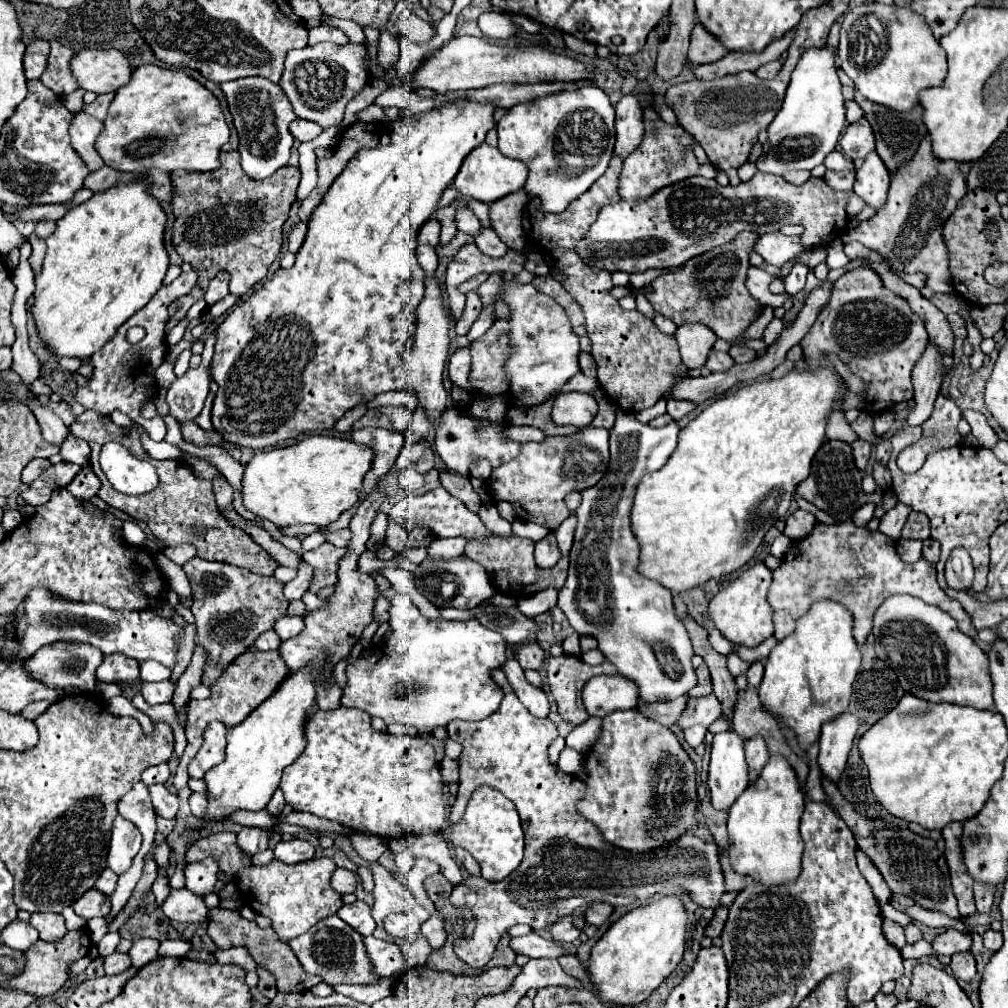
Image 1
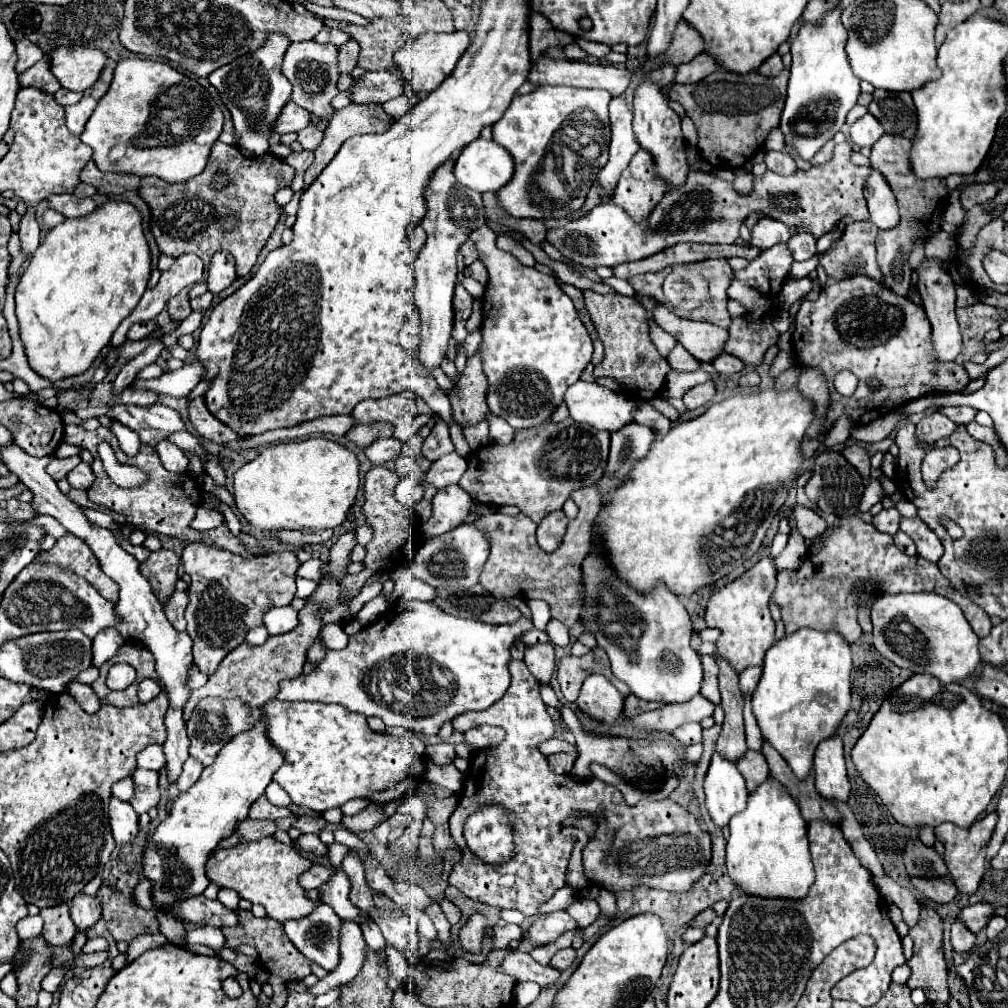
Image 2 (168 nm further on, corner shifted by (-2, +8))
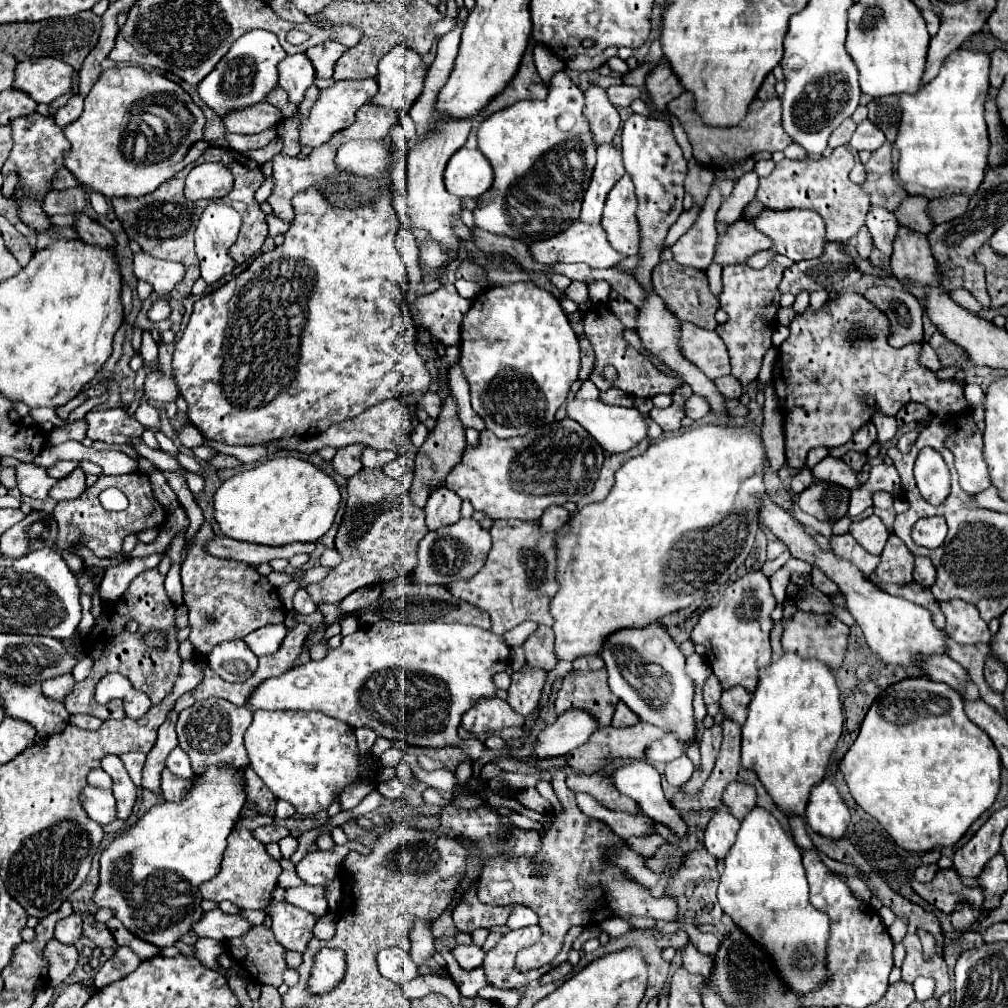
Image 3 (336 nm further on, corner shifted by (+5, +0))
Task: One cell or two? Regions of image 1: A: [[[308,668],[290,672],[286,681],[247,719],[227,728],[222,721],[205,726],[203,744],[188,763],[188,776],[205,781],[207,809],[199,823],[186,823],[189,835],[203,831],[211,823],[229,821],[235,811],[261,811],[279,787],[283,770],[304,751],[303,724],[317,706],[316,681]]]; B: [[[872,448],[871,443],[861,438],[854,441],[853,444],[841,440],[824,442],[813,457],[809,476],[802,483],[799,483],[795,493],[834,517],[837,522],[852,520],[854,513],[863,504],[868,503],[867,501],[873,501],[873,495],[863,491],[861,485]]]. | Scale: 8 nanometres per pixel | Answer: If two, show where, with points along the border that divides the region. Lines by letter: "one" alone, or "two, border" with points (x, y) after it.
A: two, border (228, 728), (225, 734), (223, 757), (203, 778)
B: two, border (851, 444), (853, 462), (863, 472)

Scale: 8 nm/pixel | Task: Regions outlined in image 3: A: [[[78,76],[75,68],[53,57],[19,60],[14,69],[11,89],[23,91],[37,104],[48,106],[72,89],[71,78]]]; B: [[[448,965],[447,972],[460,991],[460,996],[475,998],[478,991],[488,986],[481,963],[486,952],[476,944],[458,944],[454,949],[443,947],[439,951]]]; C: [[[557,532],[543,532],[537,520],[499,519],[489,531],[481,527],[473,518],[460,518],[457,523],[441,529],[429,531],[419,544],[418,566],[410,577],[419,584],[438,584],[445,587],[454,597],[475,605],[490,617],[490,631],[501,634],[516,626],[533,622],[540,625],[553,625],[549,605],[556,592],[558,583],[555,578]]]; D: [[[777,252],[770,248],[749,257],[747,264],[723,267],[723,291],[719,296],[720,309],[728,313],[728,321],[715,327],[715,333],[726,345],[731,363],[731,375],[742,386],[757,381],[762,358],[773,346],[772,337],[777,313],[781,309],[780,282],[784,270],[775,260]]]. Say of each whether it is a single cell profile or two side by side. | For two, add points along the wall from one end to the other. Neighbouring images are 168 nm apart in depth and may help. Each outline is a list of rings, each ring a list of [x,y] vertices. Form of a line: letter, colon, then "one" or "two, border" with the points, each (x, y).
A: one
B: two, border (451, 950), (453, 958), (465, 970), (480, 966)
C: two, border (489, 531), (491, 547), (482, 566), (468, 579), (459, 579), (444, 586)
D: two, border (774, 260), (758, 269), (746, 264)

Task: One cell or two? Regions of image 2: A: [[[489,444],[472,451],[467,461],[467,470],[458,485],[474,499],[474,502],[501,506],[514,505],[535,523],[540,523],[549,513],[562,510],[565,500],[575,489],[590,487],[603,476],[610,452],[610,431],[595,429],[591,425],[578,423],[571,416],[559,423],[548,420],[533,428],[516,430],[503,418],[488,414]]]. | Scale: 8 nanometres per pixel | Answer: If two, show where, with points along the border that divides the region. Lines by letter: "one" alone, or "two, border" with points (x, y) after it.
A: two, border (516, 430), (514, 437), (508, 443), (489, 444)

